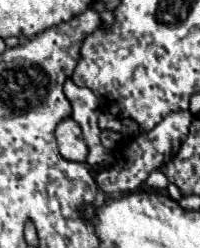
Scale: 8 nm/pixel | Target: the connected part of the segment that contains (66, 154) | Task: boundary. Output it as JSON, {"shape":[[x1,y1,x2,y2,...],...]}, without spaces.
{"shape":[[63,119,57,129,57,145,59,145,59,153,63,159,67,161,77,161,77,163,85,163,87,159,87,145,83,141,81,135,81,127,73,121,73,119]]}

